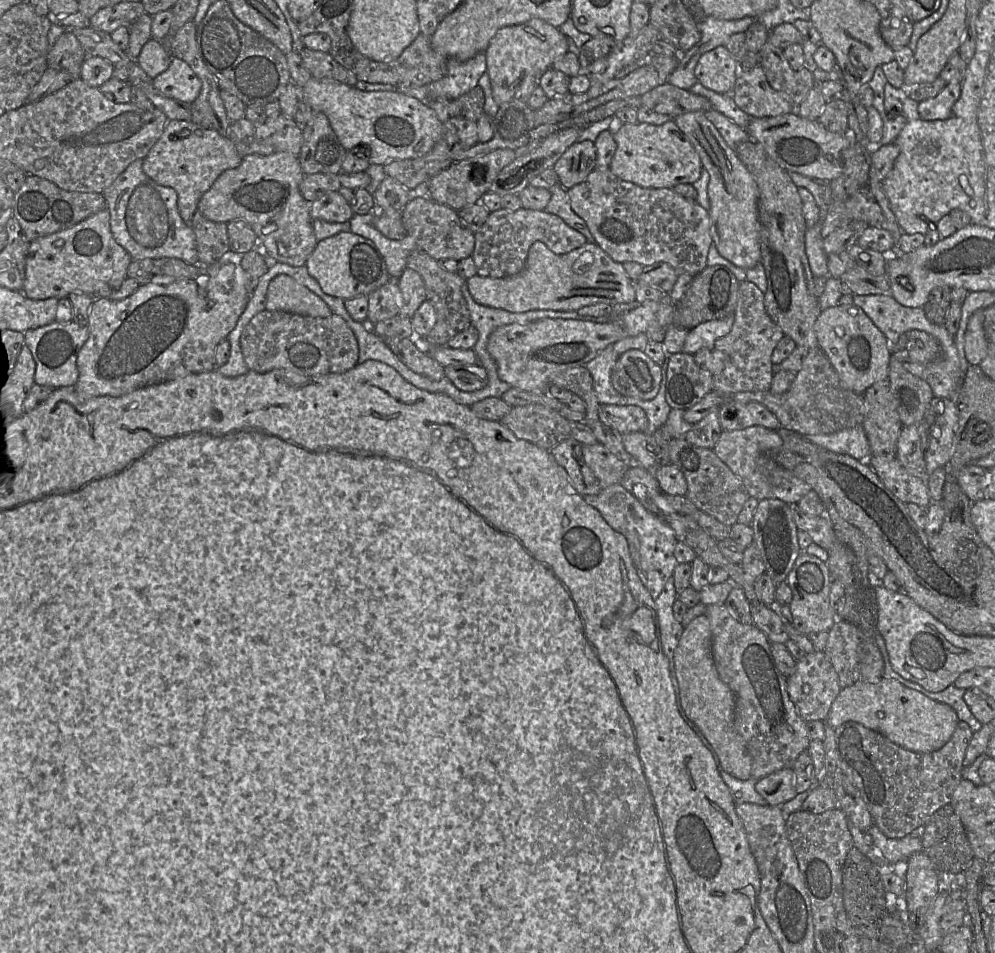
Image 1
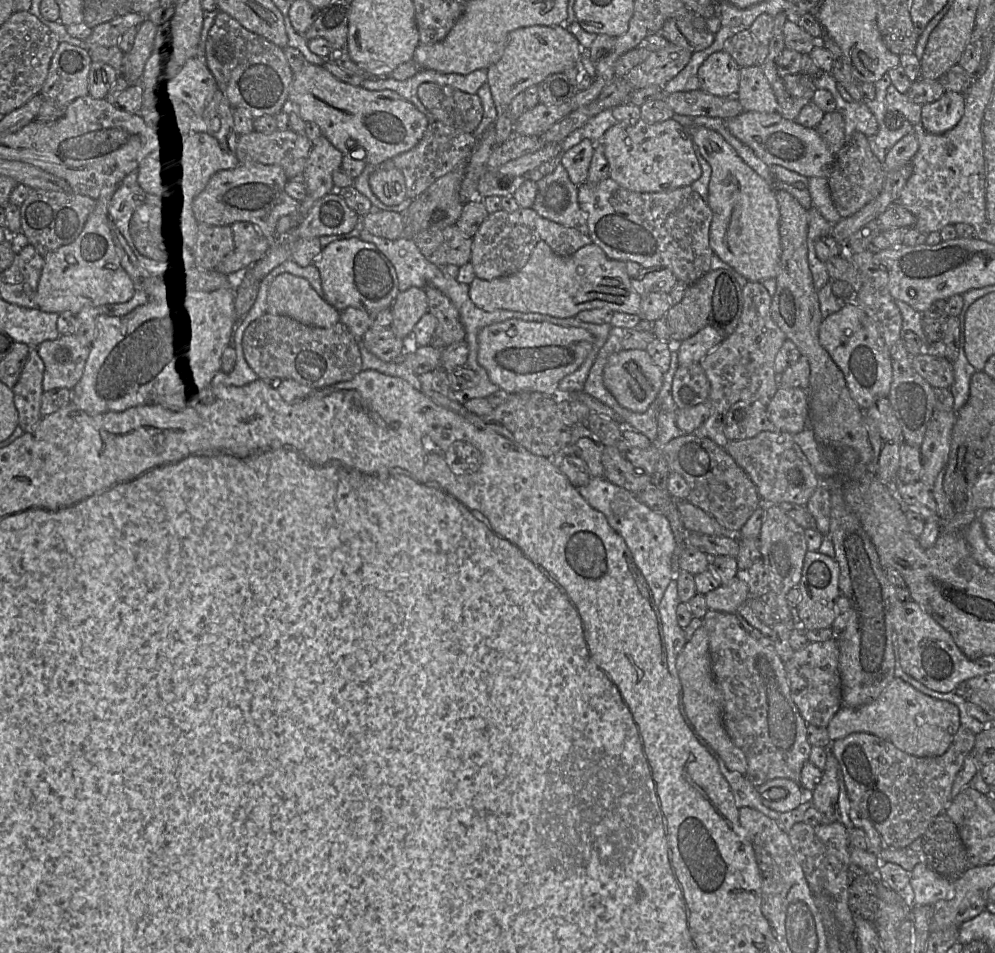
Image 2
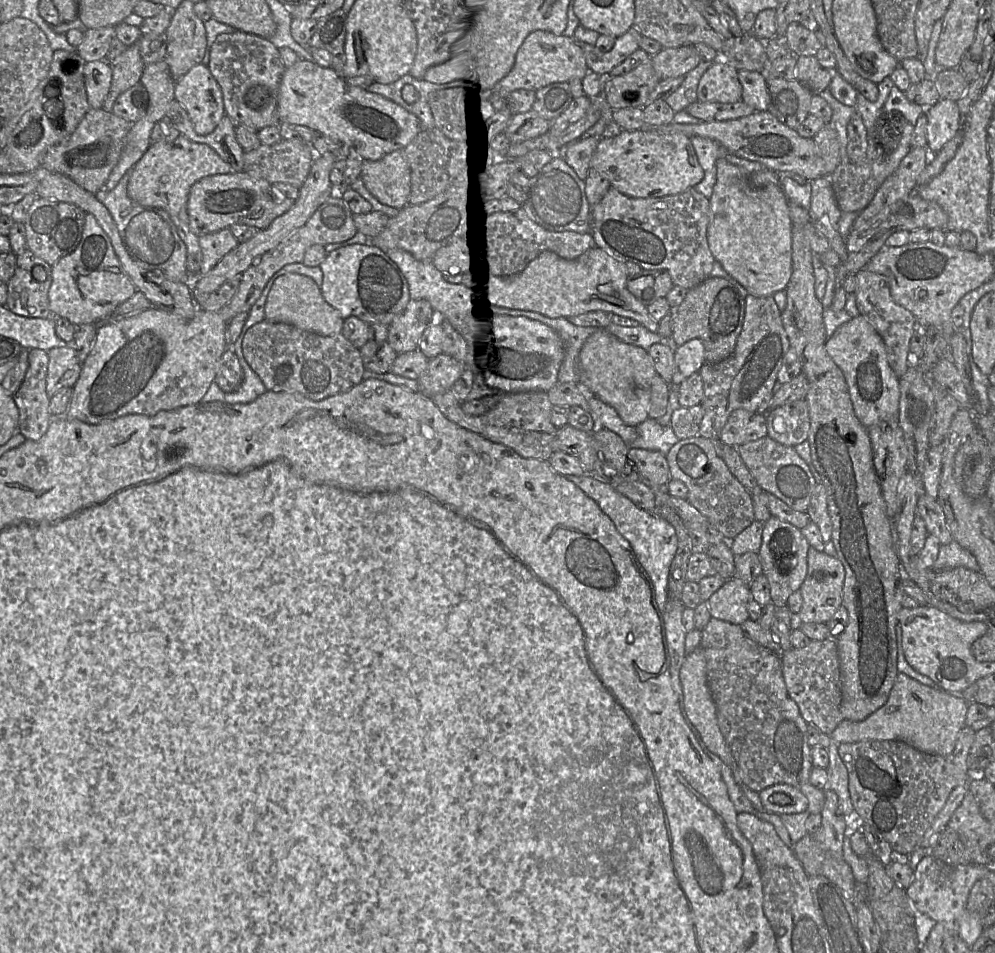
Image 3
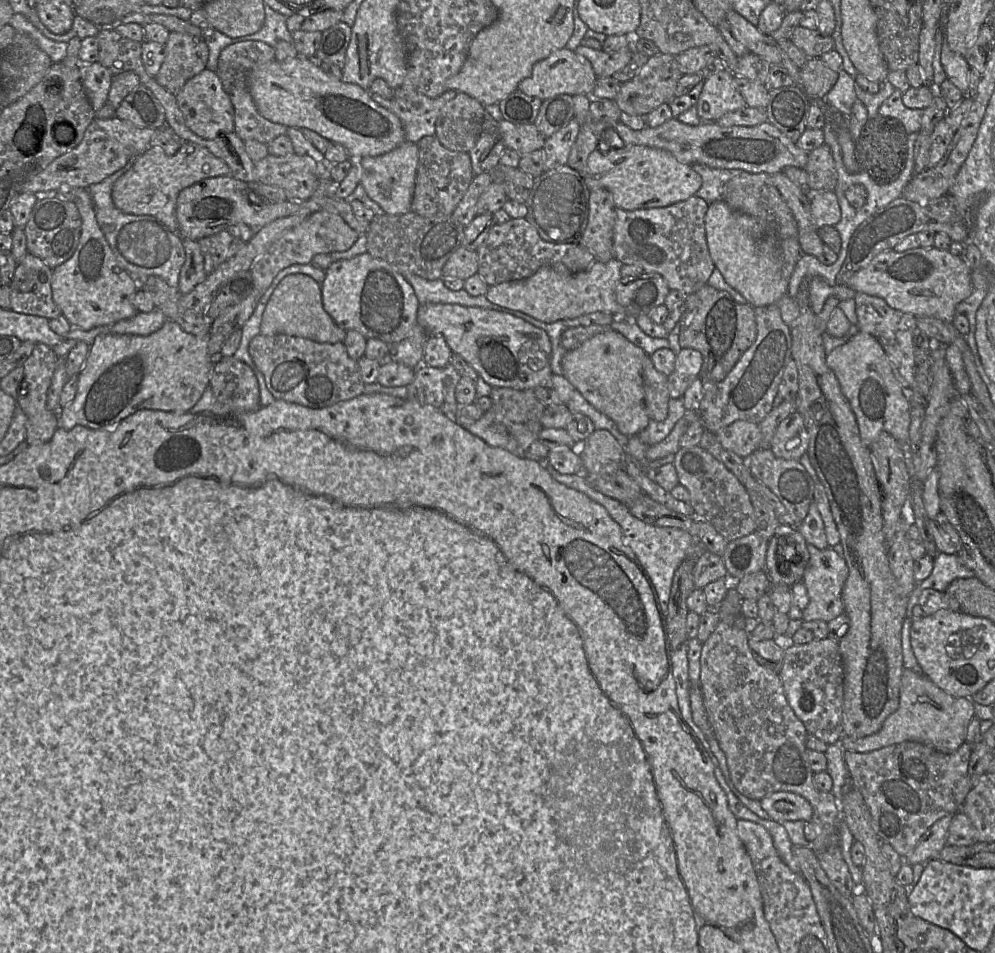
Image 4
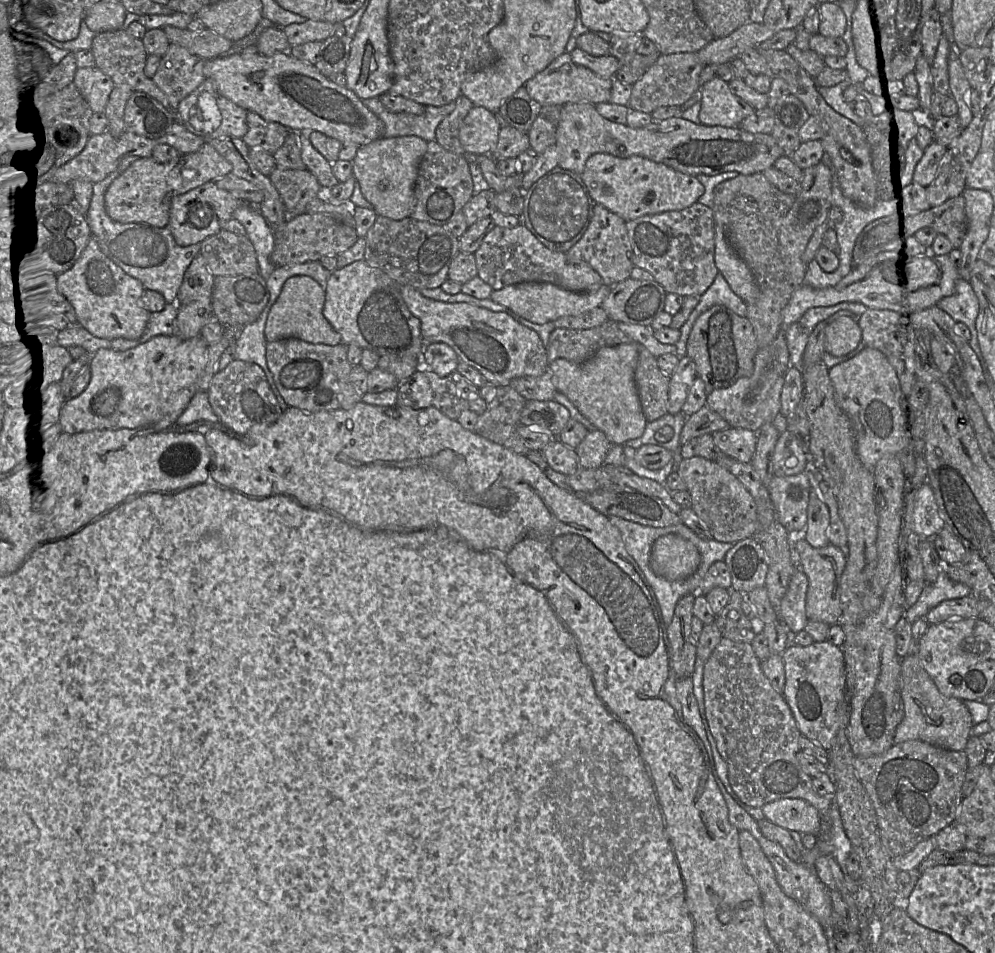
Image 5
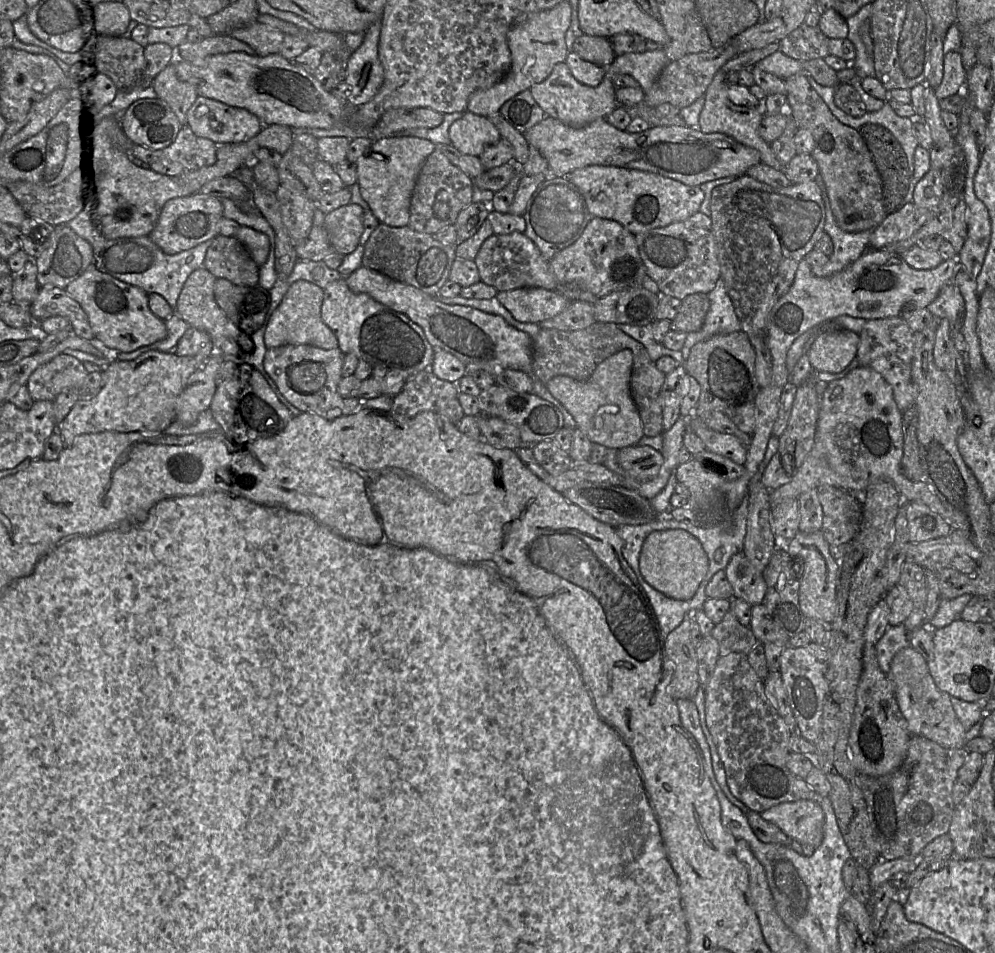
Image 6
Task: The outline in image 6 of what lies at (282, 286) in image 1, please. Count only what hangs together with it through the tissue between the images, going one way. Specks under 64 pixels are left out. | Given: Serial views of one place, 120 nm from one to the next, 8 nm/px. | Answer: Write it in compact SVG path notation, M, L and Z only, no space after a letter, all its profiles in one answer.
M298 280L290 284L281 303L273 310L268 320L264 335L266 347L305 344L325 350L339 348L337 336L322 320L323 300L324 289L314 283Z

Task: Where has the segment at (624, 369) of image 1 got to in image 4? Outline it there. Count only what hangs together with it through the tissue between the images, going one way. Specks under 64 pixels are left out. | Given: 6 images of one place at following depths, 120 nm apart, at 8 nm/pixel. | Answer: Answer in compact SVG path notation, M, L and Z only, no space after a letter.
M611 328L593 336L573 351L566 352L561 366L563 376L599 412L613 420L628 437L637 435L649 424L643 387L643 361L646 353Z

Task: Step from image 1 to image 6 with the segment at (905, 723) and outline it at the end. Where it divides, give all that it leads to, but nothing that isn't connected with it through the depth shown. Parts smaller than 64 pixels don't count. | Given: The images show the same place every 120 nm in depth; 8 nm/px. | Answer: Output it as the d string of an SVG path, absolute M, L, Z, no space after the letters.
M911 645L898 651L892 660L890 678L912 736L925 737L949 749L966 748L966 730L952 706L952 696L936 686L927 660L921 653Z

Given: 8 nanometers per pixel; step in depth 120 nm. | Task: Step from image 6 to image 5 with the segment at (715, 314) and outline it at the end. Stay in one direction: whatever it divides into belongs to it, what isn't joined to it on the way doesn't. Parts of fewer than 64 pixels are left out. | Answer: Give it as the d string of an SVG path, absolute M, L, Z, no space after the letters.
M719 272L711 286L700 296L687 321L679 329L680 338L675 344L676 355L683 357L687 355L687 340L696 319L706 310L714 305L723 305L739 316L747 315L747 304L731 289L725 278Z

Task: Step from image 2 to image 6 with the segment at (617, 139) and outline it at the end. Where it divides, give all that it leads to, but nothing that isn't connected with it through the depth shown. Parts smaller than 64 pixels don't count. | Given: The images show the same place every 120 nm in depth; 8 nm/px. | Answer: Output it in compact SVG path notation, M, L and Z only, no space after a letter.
M590 165L572 171L565 177L579 189L587 209L593 217L614 220L632 234L646 232L665 227L674 222L681 222L700 210L704 200L704 192L699 186L688 186L677 180L652 172L627 169L615 166Z

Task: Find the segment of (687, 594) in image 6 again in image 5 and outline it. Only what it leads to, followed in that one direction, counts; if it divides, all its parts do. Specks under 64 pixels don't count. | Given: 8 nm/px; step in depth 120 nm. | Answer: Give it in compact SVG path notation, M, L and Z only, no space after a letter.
M674 534L660 536L652 545L650 567L655 575L668 581L684 580L693 575L701 563L698 549Z

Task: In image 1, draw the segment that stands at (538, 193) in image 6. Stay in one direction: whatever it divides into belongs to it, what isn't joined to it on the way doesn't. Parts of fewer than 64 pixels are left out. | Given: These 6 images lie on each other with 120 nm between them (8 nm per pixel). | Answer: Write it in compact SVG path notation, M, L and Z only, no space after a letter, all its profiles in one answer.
M558 182L549 190L552 196L544 211L559 216L568 226L583 234L587 242L595 243L594 237L590 233L585 221L571 208L567 193L568 189L565 189Z

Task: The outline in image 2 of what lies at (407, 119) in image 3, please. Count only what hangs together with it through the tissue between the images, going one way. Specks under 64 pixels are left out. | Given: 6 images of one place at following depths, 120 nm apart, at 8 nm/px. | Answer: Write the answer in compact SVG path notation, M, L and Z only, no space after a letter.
M308 63L293 75L286 109L297 112L305 122L316 123L322 135L342 154L351 153L351 157L362 157L361 150L364 150L367 164L377 166L369 177L369 185L382 203L396 206L407 198L404 175L394 165L392 158L412 149L429 125L427 117L412 103L393 90L370 91L361 86L350 85L336 78L324 67Z

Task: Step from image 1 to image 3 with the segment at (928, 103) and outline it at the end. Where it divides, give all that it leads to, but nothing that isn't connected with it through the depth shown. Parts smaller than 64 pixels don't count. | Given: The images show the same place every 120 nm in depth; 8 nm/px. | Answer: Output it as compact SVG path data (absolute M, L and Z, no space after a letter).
M941 99L930 108L925 108L928 119L927 149L936 155L962 127L962 115L957 102Z

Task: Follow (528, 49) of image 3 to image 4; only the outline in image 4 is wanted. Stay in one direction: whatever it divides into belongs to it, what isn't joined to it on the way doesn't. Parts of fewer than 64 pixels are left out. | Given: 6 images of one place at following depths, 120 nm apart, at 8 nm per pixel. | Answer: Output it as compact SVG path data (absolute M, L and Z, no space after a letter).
M567 47L556 50L547 58L537 62L533 66L531 76L523 79L518 90L532 97L538 97L545 100L557 95L568 94L592 96L595 88L597 76L588 59L569 50Z

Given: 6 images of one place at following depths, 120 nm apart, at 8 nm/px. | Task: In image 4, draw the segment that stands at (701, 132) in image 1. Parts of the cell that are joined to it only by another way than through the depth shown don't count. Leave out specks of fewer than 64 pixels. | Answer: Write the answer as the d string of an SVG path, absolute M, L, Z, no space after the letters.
M723 200L709 204L705 215L705 231L709 254L715 267L751 306L777 304L788 293L790 277L803 254L797 237L771 244L755 218L732 210Z

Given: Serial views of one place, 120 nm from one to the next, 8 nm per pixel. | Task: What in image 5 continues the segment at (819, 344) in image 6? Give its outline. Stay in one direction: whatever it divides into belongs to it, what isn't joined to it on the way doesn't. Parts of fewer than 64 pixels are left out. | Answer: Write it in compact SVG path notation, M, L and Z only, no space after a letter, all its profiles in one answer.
M839 316L825 330L825 352L840 357L853 352L862 341L862 331L848 316Z

